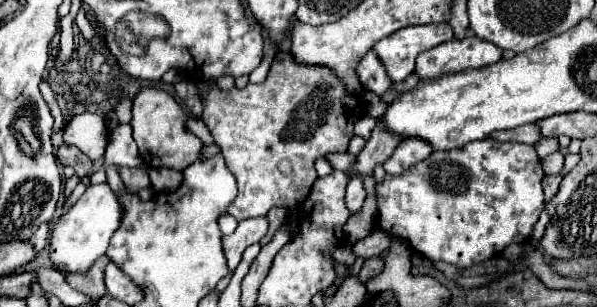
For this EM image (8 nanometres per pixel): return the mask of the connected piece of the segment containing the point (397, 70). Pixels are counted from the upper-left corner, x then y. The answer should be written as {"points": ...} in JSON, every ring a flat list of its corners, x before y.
{"points":[[447,22,411,26,379,40,373,50,385,64,393,82,403,82,415,70,417,54,453,40,453,28]]}

